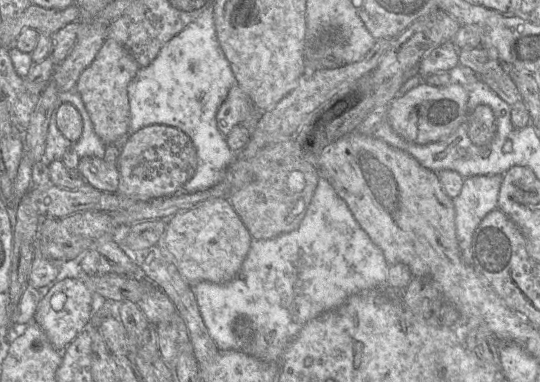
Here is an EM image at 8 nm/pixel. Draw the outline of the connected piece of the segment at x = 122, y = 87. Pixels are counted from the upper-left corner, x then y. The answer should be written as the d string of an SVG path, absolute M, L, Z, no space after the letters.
M107 38L77 81L76 90L90 116L95 133L105 145L118 141L128 133L130 111L127 88L139 68L137 61L125 47L114 39Z

